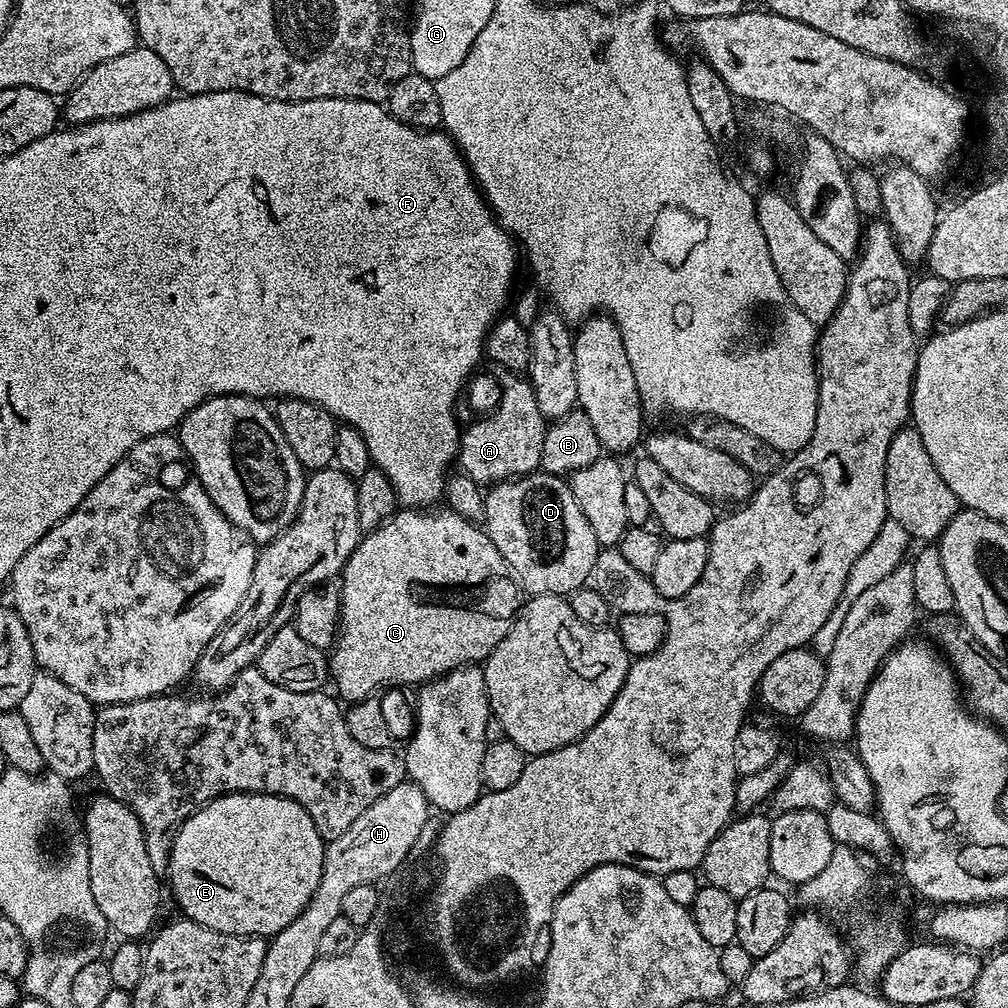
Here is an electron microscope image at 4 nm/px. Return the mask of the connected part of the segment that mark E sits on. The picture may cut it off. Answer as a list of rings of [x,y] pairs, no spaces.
[[[229,792],[227,796],[220,796],[217,800],[209,800],[207,804],[199,807],[193,812],[192,817],[188,819],[178,830],[174,838],[172,853],[168,859],[167,883],[172,883],[172,896],[176,899],[176,904],[181,908],[183,915],[187,919],[194,921],[195,924],[206,926],[215,932],[222,934],[234,934],[235,936],[263,936],[271,938],[277,936],[298,914],[304,912],[304,908],[310,902],[314,890],[318,890],[318,882],[322,878],[324,869],[324,850],[326,842],[318,834],[310,814],[285,796],[272,796],[268,792]]]

